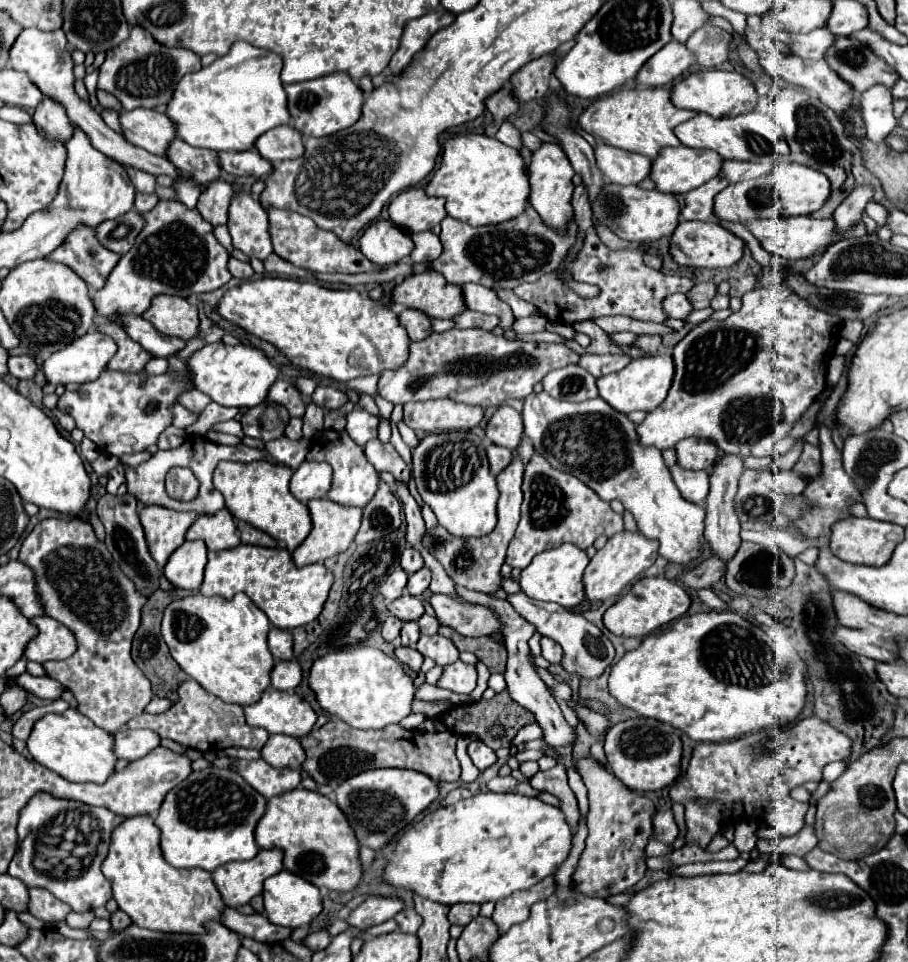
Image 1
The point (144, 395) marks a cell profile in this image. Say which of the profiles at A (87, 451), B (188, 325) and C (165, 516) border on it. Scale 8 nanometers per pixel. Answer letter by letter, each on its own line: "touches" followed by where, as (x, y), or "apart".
A: touches (93, 442)
B: apart
C: apart

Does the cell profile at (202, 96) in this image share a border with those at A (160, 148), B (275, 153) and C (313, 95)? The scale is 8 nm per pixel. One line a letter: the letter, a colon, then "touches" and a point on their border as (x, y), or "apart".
A: touches (172, 122)
B: touches (269, 130)
C: touches (287, 103)

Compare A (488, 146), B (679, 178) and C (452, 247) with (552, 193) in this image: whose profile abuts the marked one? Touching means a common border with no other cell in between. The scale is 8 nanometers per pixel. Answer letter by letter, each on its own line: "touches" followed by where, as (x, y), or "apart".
A: touches (529, 187)
B: apart
C: touches (543, 220)

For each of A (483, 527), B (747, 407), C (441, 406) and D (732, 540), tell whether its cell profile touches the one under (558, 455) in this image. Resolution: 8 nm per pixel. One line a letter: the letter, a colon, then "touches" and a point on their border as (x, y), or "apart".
A: apart
B: touches (645, 444)
C: apart
D: touches (703, 521)

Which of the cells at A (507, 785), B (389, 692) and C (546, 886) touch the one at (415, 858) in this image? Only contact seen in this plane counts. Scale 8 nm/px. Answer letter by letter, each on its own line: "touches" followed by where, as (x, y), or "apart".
A: touches (505, 792)
B: apart
C: touches (525, 888)

